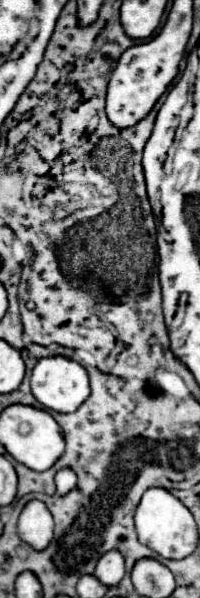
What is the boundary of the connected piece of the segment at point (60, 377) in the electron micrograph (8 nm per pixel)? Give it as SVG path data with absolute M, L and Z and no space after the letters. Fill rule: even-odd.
M57 355L57 357L45 357L45 359L39 359L39 363L35 365L35 369L31 373L31 391L33 391L33 395L37 397L37 401L43 407L59 411L59 413L71 413L91 393L89 375L87 375L85 367L79 365L73 359L67 359L67 357L61 357L61 355Z

